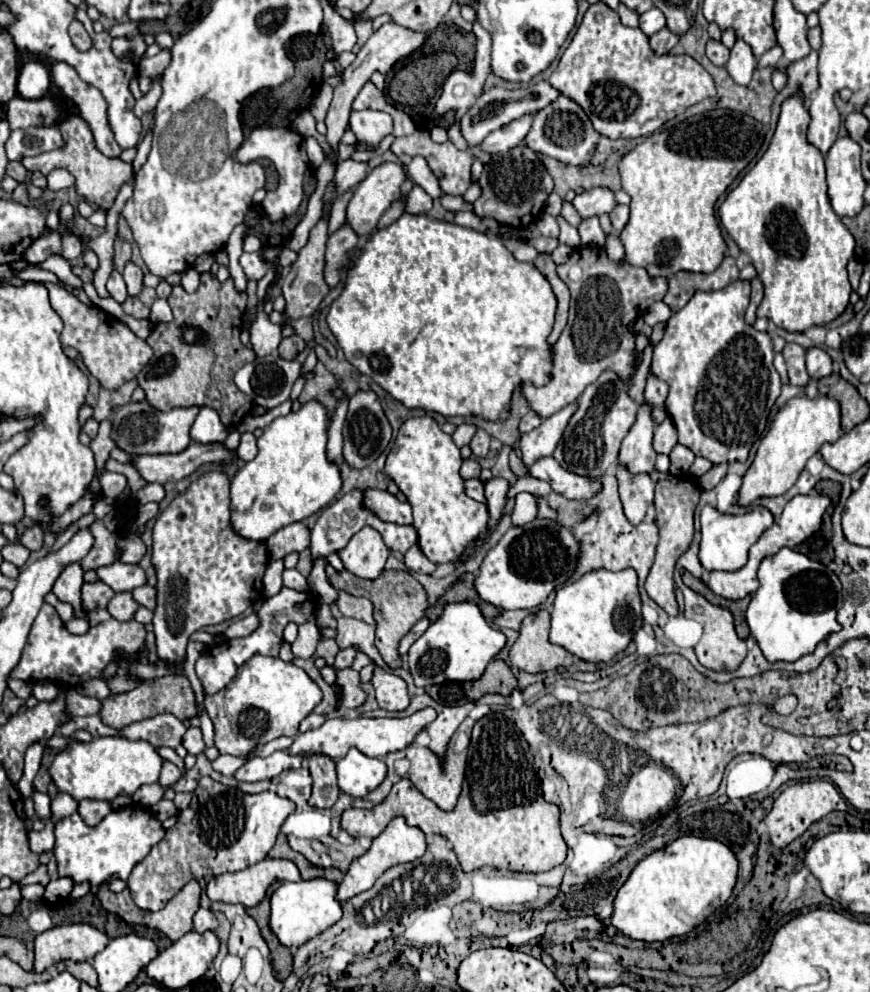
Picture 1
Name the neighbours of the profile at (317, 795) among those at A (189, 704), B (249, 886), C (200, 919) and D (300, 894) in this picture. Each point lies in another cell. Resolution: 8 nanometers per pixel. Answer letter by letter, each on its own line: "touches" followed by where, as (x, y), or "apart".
A: apart
B: apart
C: apart
D: apart

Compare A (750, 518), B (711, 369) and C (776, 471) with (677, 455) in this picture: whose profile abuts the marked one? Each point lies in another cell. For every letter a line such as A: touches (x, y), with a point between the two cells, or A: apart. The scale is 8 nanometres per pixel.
A: apart
B: touches (687, 448)
C: apart

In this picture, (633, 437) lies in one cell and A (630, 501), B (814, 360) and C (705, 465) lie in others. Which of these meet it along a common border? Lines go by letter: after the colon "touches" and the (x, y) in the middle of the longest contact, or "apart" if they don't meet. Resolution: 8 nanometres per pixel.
A: touches (632, 472)
B: apart
C: apart

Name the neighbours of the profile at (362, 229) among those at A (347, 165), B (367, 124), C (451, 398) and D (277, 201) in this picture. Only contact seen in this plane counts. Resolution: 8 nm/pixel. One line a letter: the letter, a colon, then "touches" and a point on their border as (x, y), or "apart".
A: touches (364, 178)
B: apart
C: touches (370, 233)
D: apart

